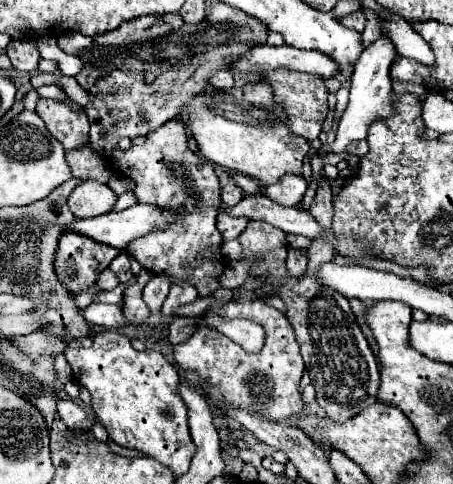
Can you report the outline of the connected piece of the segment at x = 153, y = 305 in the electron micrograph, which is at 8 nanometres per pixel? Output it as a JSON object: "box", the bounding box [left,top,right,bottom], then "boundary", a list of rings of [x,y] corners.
{"box":[144,275,170,313],"boundary":[[[152,275],[148,285],[144,287],[144,303],[148,305],[148,309],[152,313],[160,311],[166,295],[168,295],[168,289],[170,289],[170,279],[168,275]]]}

